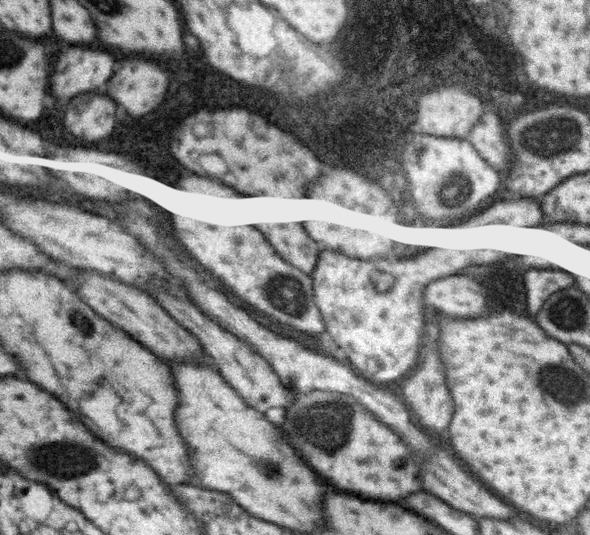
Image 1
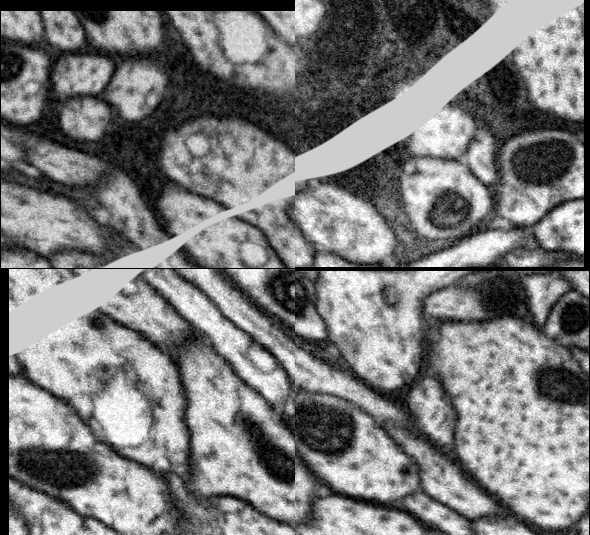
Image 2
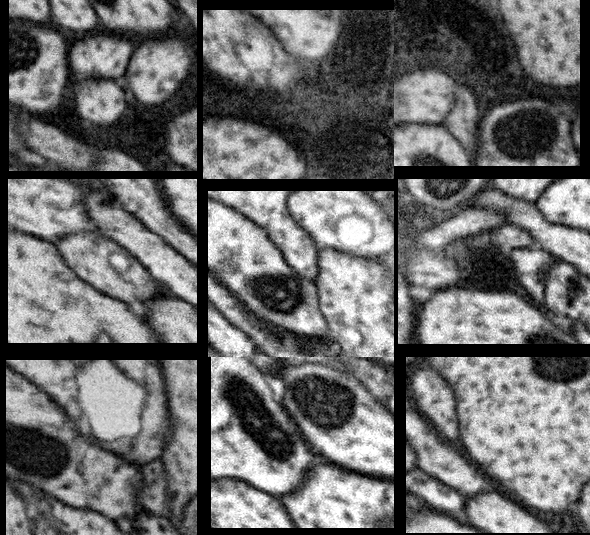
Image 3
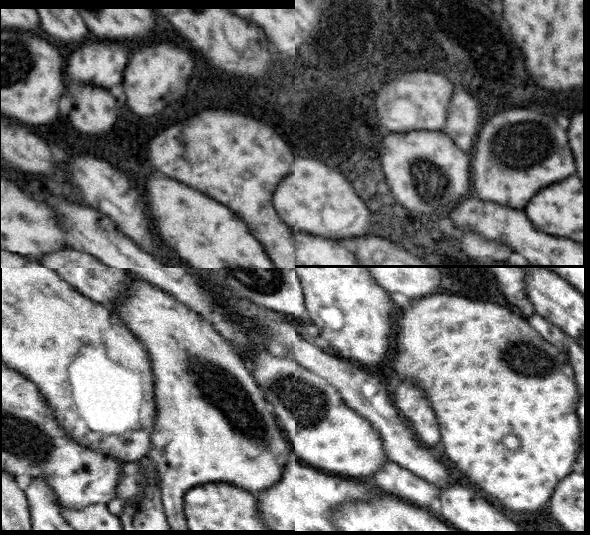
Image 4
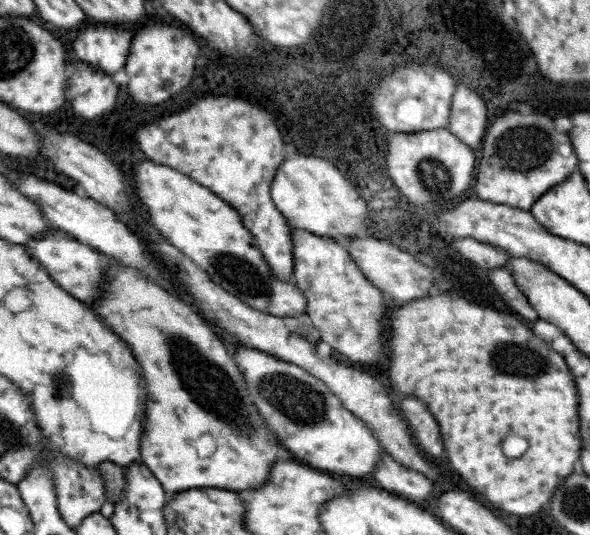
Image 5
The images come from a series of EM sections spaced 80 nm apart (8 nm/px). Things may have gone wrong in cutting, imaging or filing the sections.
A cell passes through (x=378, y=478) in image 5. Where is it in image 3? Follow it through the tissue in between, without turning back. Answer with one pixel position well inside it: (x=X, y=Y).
(x=430, y=491)

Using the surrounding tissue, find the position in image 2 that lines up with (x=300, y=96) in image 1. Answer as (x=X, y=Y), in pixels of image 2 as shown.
(x=290, y=107)

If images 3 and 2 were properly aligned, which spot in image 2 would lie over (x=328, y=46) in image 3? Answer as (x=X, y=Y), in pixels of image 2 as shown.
(x=307, y=21)

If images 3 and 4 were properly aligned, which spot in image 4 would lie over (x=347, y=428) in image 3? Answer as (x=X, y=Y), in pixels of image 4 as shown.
(x=327, y=432)

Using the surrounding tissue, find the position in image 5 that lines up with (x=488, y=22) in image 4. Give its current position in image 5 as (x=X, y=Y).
(x=496, y=25)

